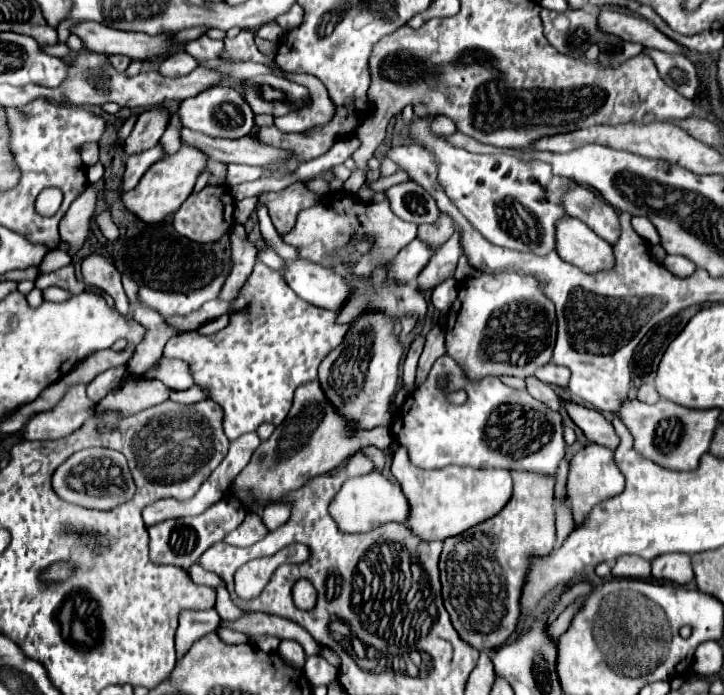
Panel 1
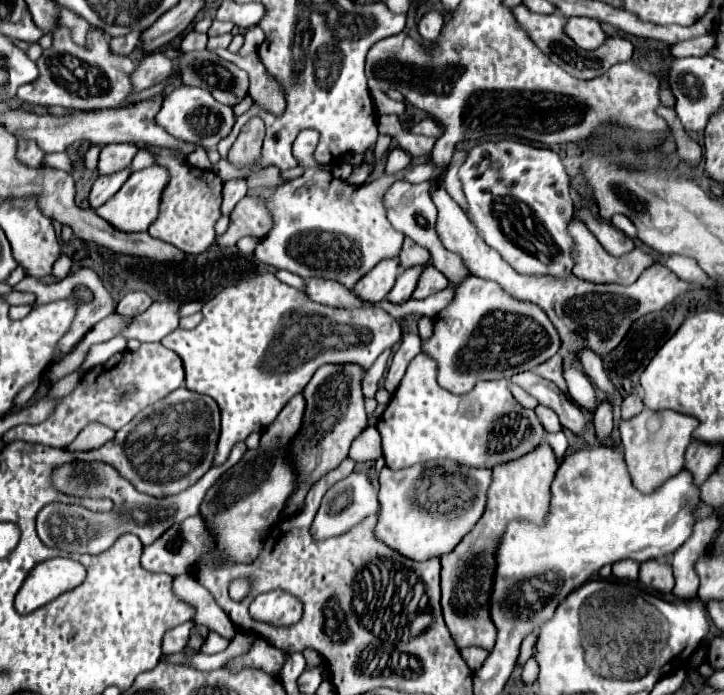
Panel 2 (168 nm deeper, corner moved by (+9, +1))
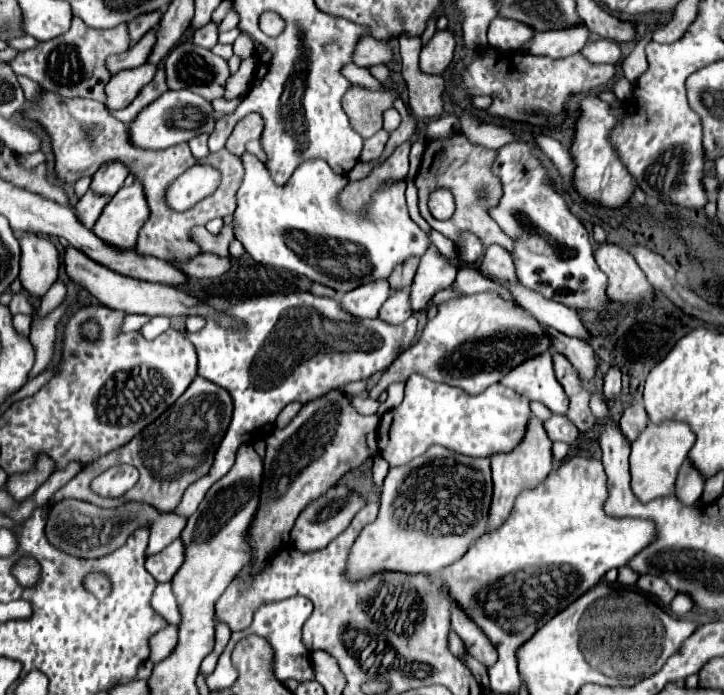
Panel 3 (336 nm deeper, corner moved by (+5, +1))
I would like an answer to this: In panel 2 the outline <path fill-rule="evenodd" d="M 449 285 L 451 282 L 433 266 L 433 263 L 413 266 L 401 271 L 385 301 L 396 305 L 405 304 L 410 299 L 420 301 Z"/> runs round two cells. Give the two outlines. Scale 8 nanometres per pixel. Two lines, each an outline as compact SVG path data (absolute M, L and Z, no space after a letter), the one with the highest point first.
M429 262L418 277L418 283L416 283L411 299L420 301L431 296L431 294L444 290L449 285L451 282L447 280L446 276L436 269L433 263Z
M425 265L413 266L410 269L401 271L395 280L394 287L390 290L389 295L386 296L385 301L391 304L405 304L411 299L411 296L418 283L418 277L424 269Z

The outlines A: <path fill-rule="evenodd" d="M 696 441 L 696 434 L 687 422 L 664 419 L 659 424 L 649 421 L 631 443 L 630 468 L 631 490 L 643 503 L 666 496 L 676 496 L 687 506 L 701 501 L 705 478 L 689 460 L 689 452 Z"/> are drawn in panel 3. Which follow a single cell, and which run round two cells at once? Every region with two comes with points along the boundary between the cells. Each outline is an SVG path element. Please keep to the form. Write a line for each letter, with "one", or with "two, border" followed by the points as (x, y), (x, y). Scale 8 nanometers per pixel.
A: two, border (688, 458), (677, 472), (675, 495)

